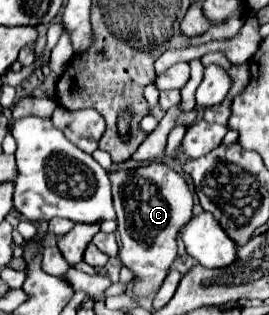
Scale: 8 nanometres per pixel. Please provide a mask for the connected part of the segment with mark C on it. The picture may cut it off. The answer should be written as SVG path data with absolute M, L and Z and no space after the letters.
M151 162L133 170L115 170L109 172L109 180L113 186L113 204L121 234L119 258L137 276L135 294L139 298L149 296L161 286L177 256L177 234L191 218L193 196L185 178L165 162Z

